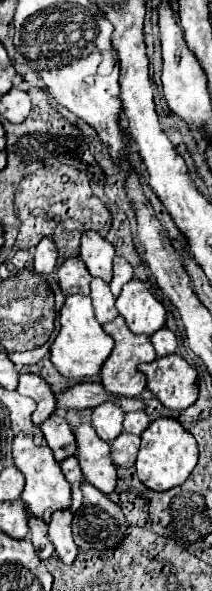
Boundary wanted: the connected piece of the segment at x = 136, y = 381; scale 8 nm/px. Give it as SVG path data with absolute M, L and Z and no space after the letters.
M118 316L116 320L104 324L104 330L116 342L112 354L108 356L108 360L104 362L104 366L100 370L100 380L102 380L104 388L110 394L118 394L118 396L140 396L140 392L146 388L146 376L138 370L138 364L156 360L156 352L154 352L154 346L150 342L150 338L148 336L136 336L136 334L132 334L130 328L126 326L126 320L122 316Z

